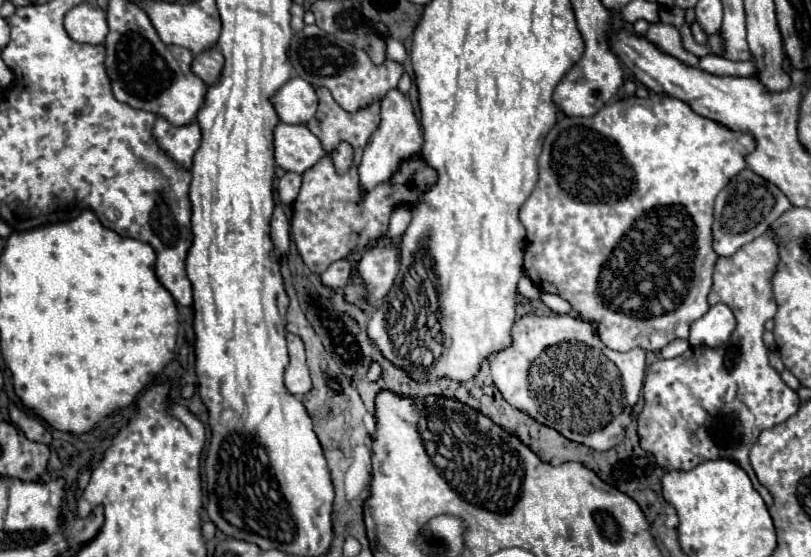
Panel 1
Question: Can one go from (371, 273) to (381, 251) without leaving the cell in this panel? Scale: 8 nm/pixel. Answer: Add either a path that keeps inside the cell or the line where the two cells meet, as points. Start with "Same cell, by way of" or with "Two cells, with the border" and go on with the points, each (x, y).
Same cell, by way of (369, 266)

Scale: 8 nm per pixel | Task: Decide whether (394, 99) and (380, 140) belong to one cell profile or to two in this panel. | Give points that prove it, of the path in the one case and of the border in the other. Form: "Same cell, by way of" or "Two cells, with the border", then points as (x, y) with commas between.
Same cell, by way of (399, 115)

